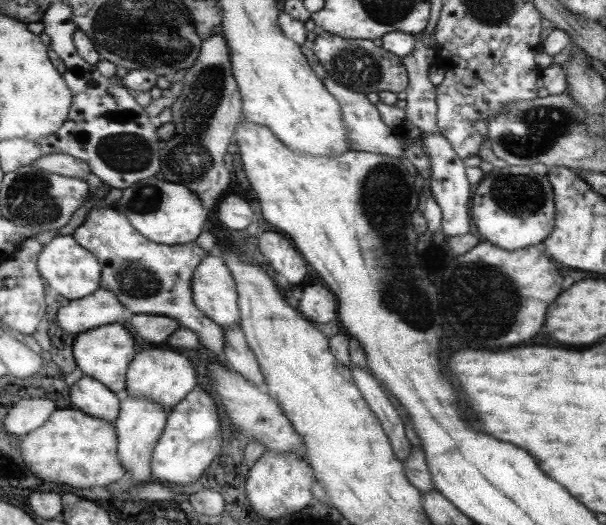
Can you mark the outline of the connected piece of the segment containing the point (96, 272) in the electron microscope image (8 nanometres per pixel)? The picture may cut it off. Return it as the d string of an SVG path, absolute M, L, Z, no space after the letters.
M57 235L45 244L38 267L44 280L48 281L48 286L68 300L84 298L100 289L102 264L95 254L85 249L72 235Z

